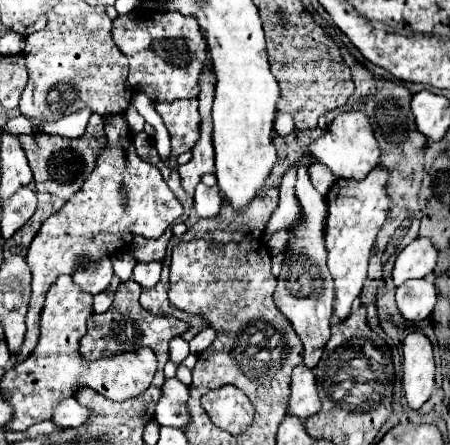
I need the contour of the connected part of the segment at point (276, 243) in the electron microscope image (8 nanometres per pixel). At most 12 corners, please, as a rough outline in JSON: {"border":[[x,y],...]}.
{"border":[[273,233],[267,241],[271,255],[281,253],[287,245],[289,233]]}

